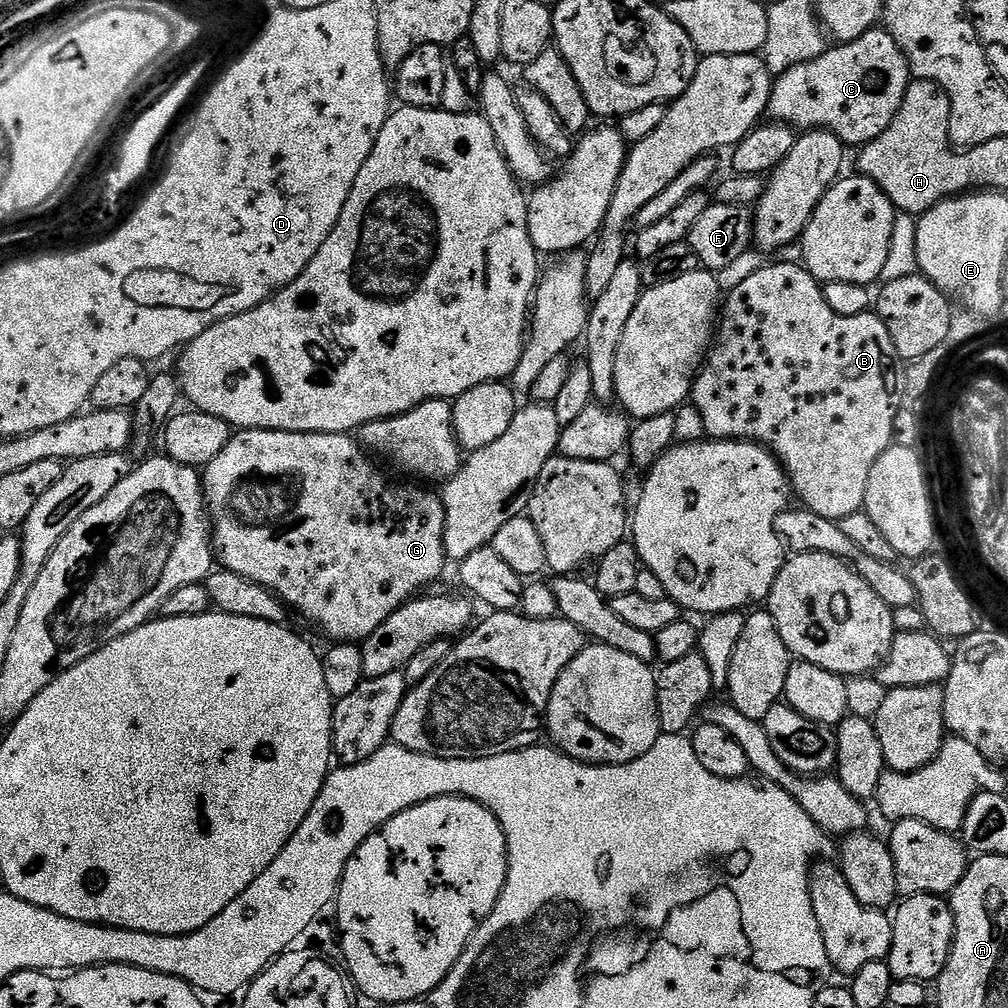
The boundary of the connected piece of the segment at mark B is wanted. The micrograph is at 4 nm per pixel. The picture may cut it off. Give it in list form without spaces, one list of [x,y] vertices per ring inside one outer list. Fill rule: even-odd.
[[[779,262],[780,264],[765,263],[742,286],[727,293],[722,304],[722,311],[718,316],[718,327],[714,332],[714,339],[708,349],[708,355],[696,373],[696,381],[692,383],[690,403],[696,407],[698,414],[702,414],[704,431],[714,440],[751,440],[760,444],[775,456],[776,461],[784,467],[788,475],[788,482],[792,485],[795,499],[807,511],[822,514],[822,518],[839,521],[850,514],[861,511],[866,498],[866,486],[870,482],[870,470],[874,470],[874,462],[887,448],[893,447],[894,418],[898,411],[896,396],[902,392],[902,376],[896,372],[898,357],[892,351],[890,334],[886,326],[880,321],[875,311],[869,310],[862,314],[843,316],[834,314],[830,306],[826,306],[824,289],[820,281],[815,280],[808,273],[808,269],[800,262]]]

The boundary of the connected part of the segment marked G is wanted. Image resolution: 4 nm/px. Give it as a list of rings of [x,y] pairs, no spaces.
[[[250,428],[237,431],[226,442],[222,454],[210,461],[202,472],[204,503],[208,506],[208,512],[216,512],[216,517],[210,521],[210,527],[214,556],[219,567],[267,588],[283,600],[295,615],[297,612],[302,619],[309,620],[322,635],[329,636],[329,641],[332,642],[367,640],[370,634],[374,634],[374,630],[378,630],[378,626],[382,626],[382,622],[386,622],[386,618],[390,618],[390,614],[394,614],[417,594],[423,593],[427,584],[434,583],[443,574],[444,564],[446,565],[446,514],[443,499],[424,488],[411,488],[408,484],[392,485],[364,455],[365,449],[351,435],[342,432],[279,432]]]

